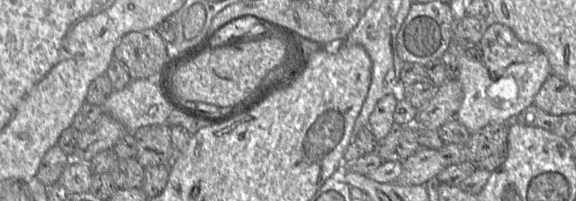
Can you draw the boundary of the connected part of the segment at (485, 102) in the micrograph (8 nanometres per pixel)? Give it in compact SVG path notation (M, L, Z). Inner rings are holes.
M451 40L449 50L457 59L459 67L457 80L463 90L463 100L456 118L471 134L491 123L513 121L521 111L534 105L534 97L551 75L548 58L543 52L539 52L526 62L514 63L502 71L491 72L482 62L468 58L465 49Z

